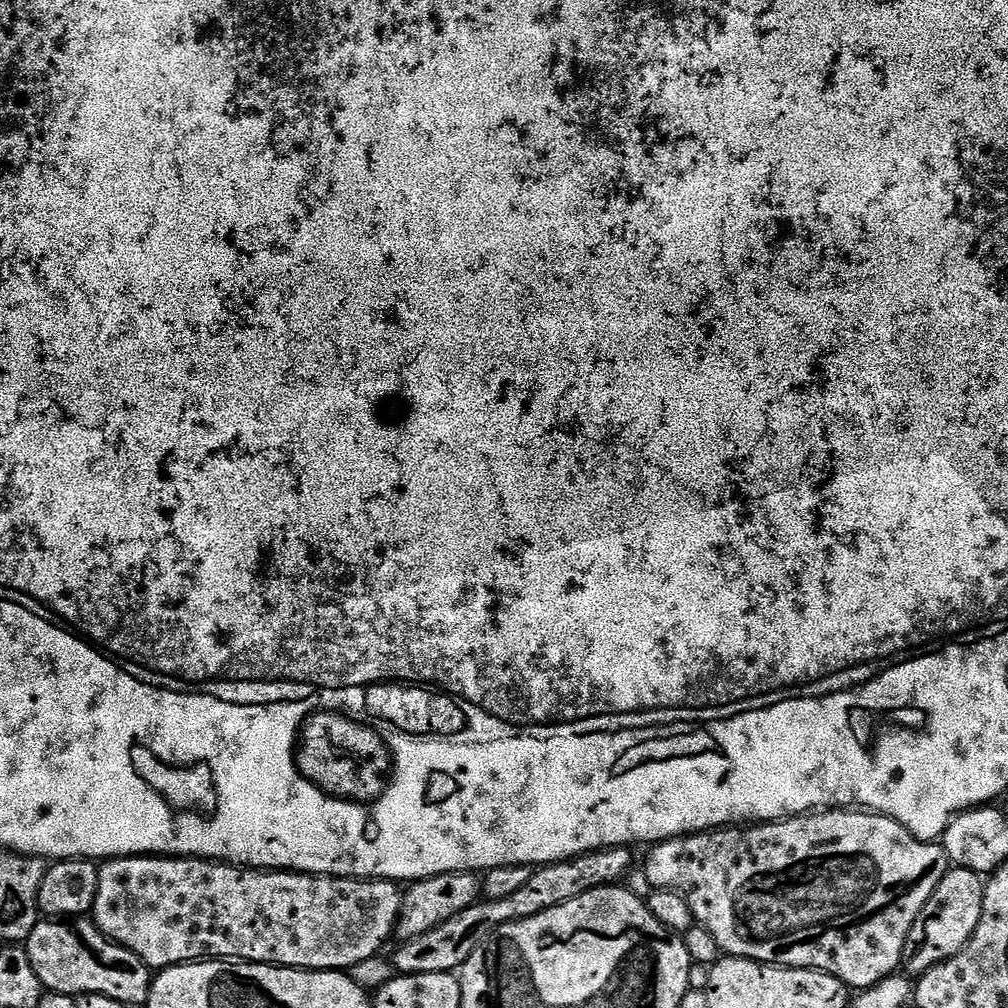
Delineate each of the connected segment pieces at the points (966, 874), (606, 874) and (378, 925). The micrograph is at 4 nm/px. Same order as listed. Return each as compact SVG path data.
M955 866L949 867L942 882L938 882L934 894L930 894L926 906L922 906L910 930L902 961L905 973L919 978L934 966L957 956L968 945L974 930L978 930L978 922L982 918L984 885L981 873Z
M627 847L602 848L598 852L587 852L576 856L573 860L559 860L557 864L546 864L537 867L532 873L530 882L510 894L510 898L501 900L481 899L471 904L462 914L454 914L442 926L430 930L413 940L405 940L399 946L390 963L401 976L417 976L418 974L455 973L463 968L464 961L482 946L482 942L494 930L522 918L534 918L534 914L542 914L542 910L550 910L554 906L562 906L562 902L570 902L570 898L578 898L591 888L607 888L616 886L633 871L632 856Z
M121 856L103 861L99 865L99 870L98 894L90 913L92 923L98 926L103 936L116 944L121 944L126 950L138 954L138 958L144 960L144 965L153 970L173 968L175 964L190 964L201 960L275 964L278 968L303 968L313 972L347 970L358 966L358 962L366 962L366 958L381 955L380 947L388 939L393 939L396 921L400 918L400 907L404 901L401 885L391 880L356 880L352 876L311 876L305 872L241 868L215 860L166 856Z

